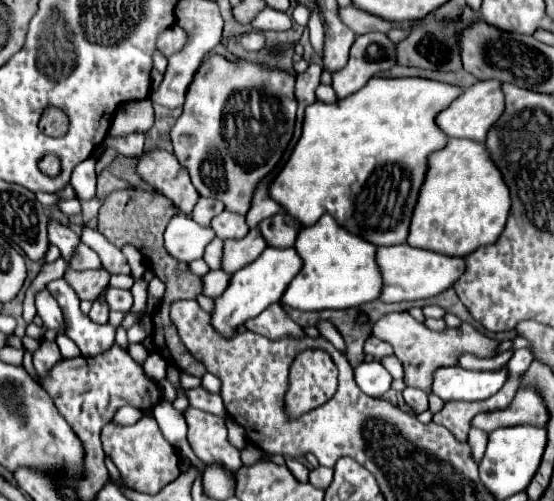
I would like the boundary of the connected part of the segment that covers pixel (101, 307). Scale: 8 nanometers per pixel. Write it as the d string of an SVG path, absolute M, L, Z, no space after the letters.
M109 286L99 294L99 298L93 302L93 308L89 312L89 318L93 318L93 322L97 322L97 324L107 324L107 318L109 318L109 304L105 300L107 290L109 290Z

